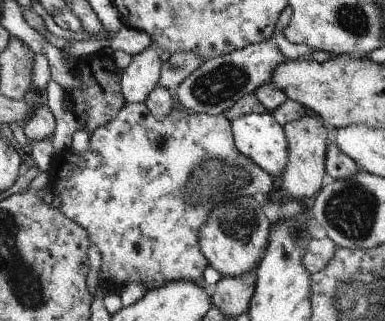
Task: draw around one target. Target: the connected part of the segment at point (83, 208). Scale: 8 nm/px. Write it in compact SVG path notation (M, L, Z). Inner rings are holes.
M130 103L122 107L122 112L110 121L109 125L102 125L102 128L96 129L90 136L90 147L84 153L77 153L77 151L66 149L60 156L56 154L52 161L52 166L47 173L50 175L49 188L52 190L54 196L60 197L59 209L77 225L84 227L89 231L90 241L98 247L100 255L102 255L102 267L99 279L104 281L104 287L109 291L119 290L126 283L130 281L144 281L146 287L158 289L170 281L192 281L198 287L204 289L204 269L208 265L206 257L202 254L198 245L198 231L200 227L206 223L206 219L210 217L212 209L223 203L230 197L244 197L251 196L259 199L265 199L267 194L272 191L274 187L274 179L268 171L264 171L252 161L251 158L246 157L240 150L237 149L236 139L233 138L232 123L230 123L224 114L210 115L204 113L187 113L182 107L179 109L172 109L170 115L166 115L164 119L158 119L149 111L149 107L145 103Z

